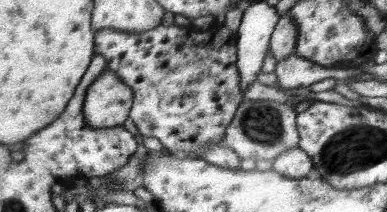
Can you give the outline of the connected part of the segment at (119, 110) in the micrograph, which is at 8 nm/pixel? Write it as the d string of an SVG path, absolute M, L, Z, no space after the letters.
M106 69L86 89L84 120L92 128L113 128L123 124L129 116L134 90L113 71Z

